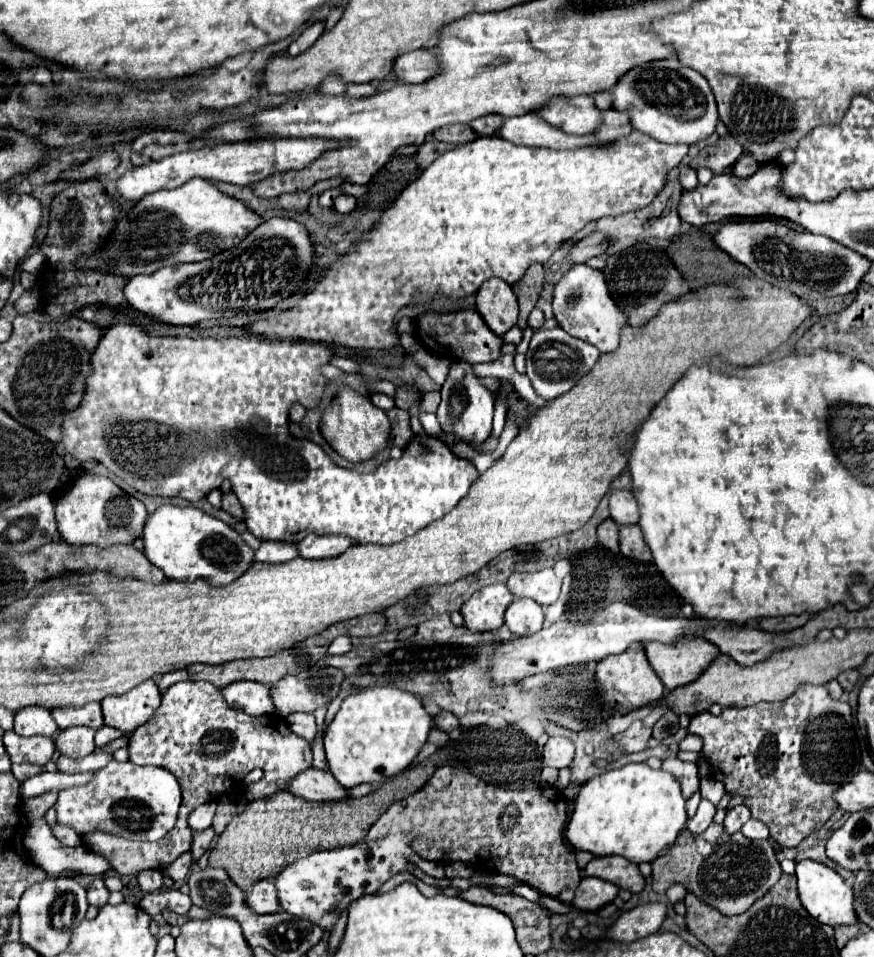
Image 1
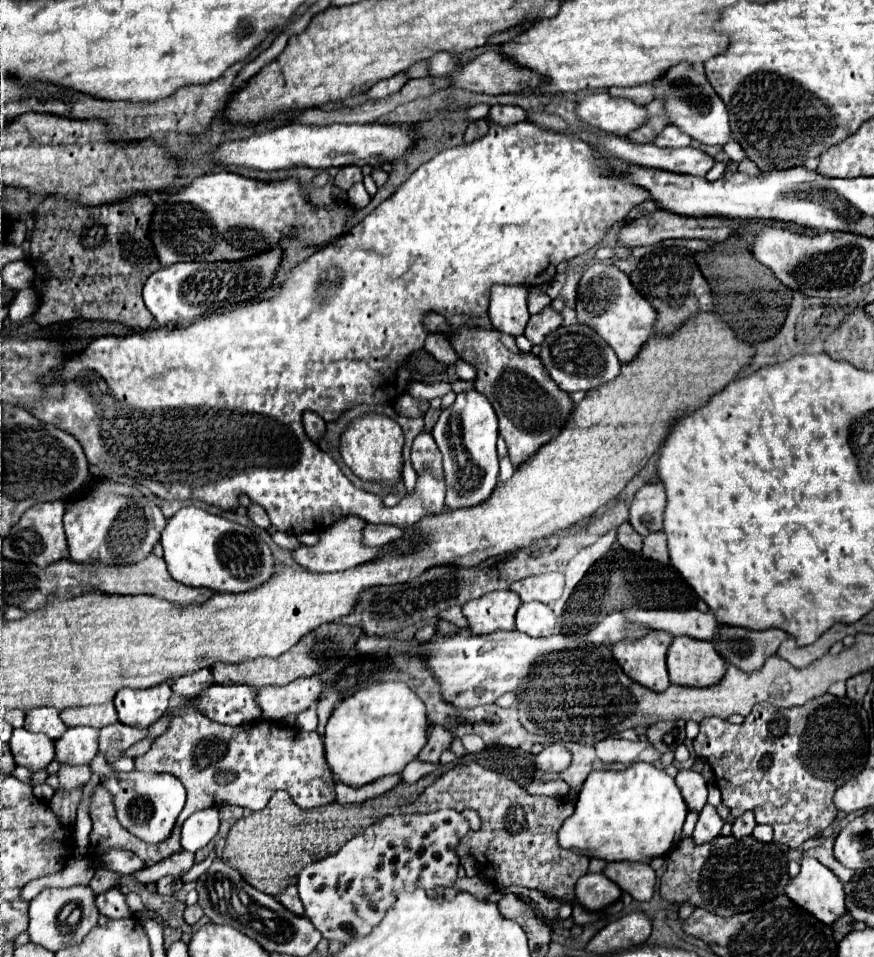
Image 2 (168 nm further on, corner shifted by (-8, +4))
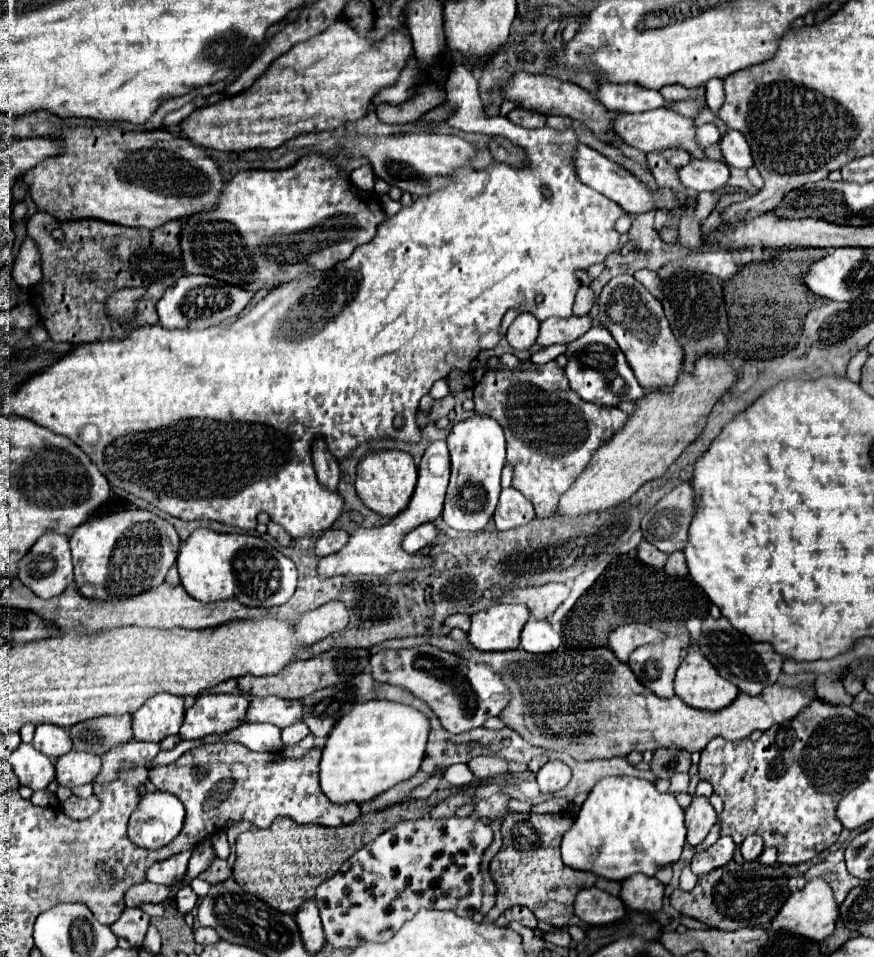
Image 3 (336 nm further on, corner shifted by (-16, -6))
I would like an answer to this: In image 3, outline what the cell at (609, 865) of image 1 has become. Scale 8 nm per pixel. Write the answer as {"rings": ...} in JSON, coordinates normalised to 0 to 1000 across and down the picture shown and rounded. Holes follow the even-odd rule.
{"rings":[[[725,913],[712,922],[712,943],[732,953],[753,953],[757,949],[760,924],[739,913]]]}

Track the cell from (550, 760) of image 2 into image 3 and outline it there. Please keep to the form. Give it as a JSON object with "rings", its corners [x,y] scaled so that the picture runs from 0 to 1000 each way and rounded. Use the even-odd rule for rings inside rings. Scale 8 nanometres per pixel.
{"rings":[[[643,794],[625,796],[613,809],[613,817],[622,830],[643,825],[652,817],[652,813],[654,813],[654,807],[650,805],[650,800]]]}

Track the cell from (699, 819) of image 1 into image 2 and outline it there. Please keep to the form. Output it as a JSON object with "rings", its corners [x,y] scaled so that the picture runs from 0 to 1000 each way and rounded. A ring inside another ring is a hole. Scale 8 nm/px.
{"rings":[[[808,840],[805,846],[801,848],[801,855],[799,855],[796,865],[792,869],[792,880],[799,884],[815,880],[819,874],[824,874],[826,863],[828,863],[828,857],[819,851],[819,844]]]}

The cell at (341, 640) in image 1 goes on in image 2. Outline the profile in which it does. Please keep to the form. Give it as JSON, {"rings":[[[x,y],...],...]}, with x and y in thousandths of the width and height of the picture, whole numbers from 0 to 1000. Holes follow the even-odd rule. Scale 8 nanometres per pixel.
{"rings":[[[700,639],[675,662],[668,662],[668,665],[636,662],[629,667],[606,667],[590,658],[563,660],[563,662],[551,662],[551,665],[542,665],[542,662],[538,662],[538,665],[529,665],[529,662],[501,665],[499,669],[490,669],[490,671],[478,671],[478,669],[460,671],[460,669],[435,667],[435,665],[414,665],[407,671],[407,679],[416,681],[416,683],[421,679],[432,681],[432,683],[444,683],[444,679],[453,679],[458,683],[471,683],[471,681],[481,683],[487,688],[485,696],[490,700],[494,700],[494,706],[501,711],[508,734],[513,734],[522,740],[545,740],[545,738],[563,736],[570,727],[590,721],[595,711],[604,706],[606,696],[634,679],[657,677],[659,673],[696,673],[696,675],[700,675],[709,669],[728,669],[741,660],[744,658],[739,658],[739,656],[719,652],[714,648],[712,639]]]}

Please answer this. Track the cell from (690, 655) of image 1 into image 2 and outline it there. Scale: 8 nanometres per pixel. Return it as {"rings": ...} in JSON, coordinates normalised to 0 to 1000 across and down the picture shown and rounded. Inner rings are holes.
{"rings":[[[773,665],[764,679],[764,702],[769,715],[810,719],[826,711],[831,694],[812,671]]]}

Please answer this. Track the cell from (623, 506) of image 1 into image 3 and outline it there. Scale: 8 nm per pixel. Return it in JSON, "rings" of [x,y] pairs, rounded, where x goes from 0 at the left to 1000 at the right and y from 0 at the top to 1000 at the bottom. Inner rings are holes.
{"rings":[[[789,504],[773,508],[735,541],[737,564],[767,579],[780,575],[792,545],[792,510]]]}

